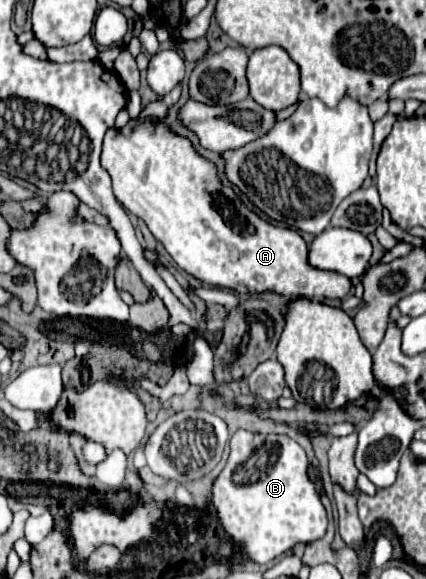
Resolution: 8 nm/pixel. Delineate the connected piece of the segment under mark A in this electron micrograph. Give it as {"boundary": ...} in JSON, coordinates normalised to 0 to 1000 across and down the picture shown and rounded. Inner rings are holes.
{"boundary":[[[411,150],[411,154],[406,154],[401,161],[392,161],[387,168],[369,171],[369,174],[350,174],[350,178],[331,188],[326,202],[298,209],[293,219],[284,219],[284,223],[270,223],[270,219],[251,223],[251,237],[242,240],[237,285],[242,285],[242,292],[246,292],[246,295],[261,302],[261,309],[265,309],[265,333],[270,333],[270,340],[279,344],[279,351],[284,351],[303,368],[312,368],[312,371],[322,371],[326,378],[336,378],[340,389],[350,392],[350,399],[359,402],[359,409],[383,420],[383,427],[387,427],[392,437],[406,444],[406,451],[411,451],[425,465],[434,465],[444,475],[453,475],[458,482],[467,482],[467,485],[481,489],[481,492],[505,492],[505,496],[523,496],[523,499],[547,499],[547,503],[556,503],[556,506],[622,506],[622,503],[636,503],[636,506],[655,506],[655,509],[669,509],[669,513],[721,513],[721,516],[744,516],[744,520],[754,520],[754,516],[805,516],[805,513],[815,513],[819,503],[824,503],[824,485],[819,485],[815,478],[805,478],[800,472],[758,468],[758,465],[730,461],[725,451],[721,451],[721,420],[716,420],[716,413],[702,406],[702,399],[678,396],[678,392],[650,392],[650,389],[641,389],[631,382],[613,378],[613,375],[596,366],[585,364],[577,356],[561,358],[561,354],[552,354],[561,359],[561,368],[547,368],[547,371],[542,371],[542,375],[561,375],[561,385],[556,385],[561,392],[552,392],[547,385],[542,385],[542,389],[528,385],[528,375],[514,368],[514,361],[509,361],[509,354],[505,354],[505,337],[516,333],[516,337],[528,340],[535,347],[542,347],[542,351],[573,352],[549,332],[547,323],[535,321],[531,328],[523,325],[519,306],[514,306],[514,299],[509,299],[509,285],[495,282],[491,275],[472,271],[472,268],[458,261],[453,247],[448,247],[439,237],[425,237],[425,233],[406,230],[406,226],[392,219],[392,212],[387,212],[392,195],[397,195],[397,188],[420,174],[420,164],[425,164],[425,150]]]}

